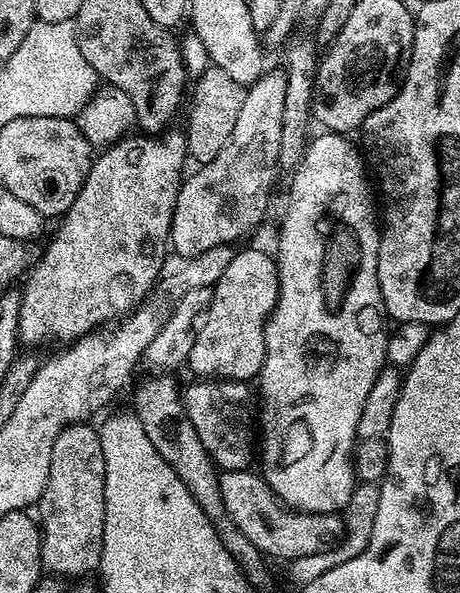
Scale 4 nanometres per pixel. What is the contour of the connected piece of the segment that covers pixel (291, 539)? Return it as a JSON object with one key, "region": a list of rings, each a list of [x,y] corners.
{"region":[[[245,470],[242,472],[220,472],[220,490],[222,502],[228,511],[228,517],[250,538],[250,542],[257,552],[265,557],[277,556],[280,560],[291,562],[312,554],[312,548],[320,548],[320,544],[328,544],[336,532],[344,524],[336,524],[336,514],[327,512],[297,512],[287,507],[270,490],[263,475],[255,471]]]}

